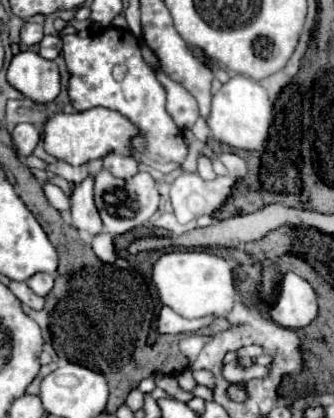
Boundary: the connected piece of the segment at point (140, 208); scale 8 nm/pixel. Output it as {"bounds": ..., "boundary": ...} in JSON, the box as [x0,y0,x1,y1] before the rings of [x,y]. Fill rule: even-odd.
{"bounds":[95,169,159,235],"boundary":[[[103,169],[101,173],[95,175],[95,205],[101,215],[105,231],[111,235],[121,235],[135,227],[141,227],[151,219],[151,215],[157,211],[159,205],[155,179],[147,171],[139,171],[131,179],[117,179]]]}

